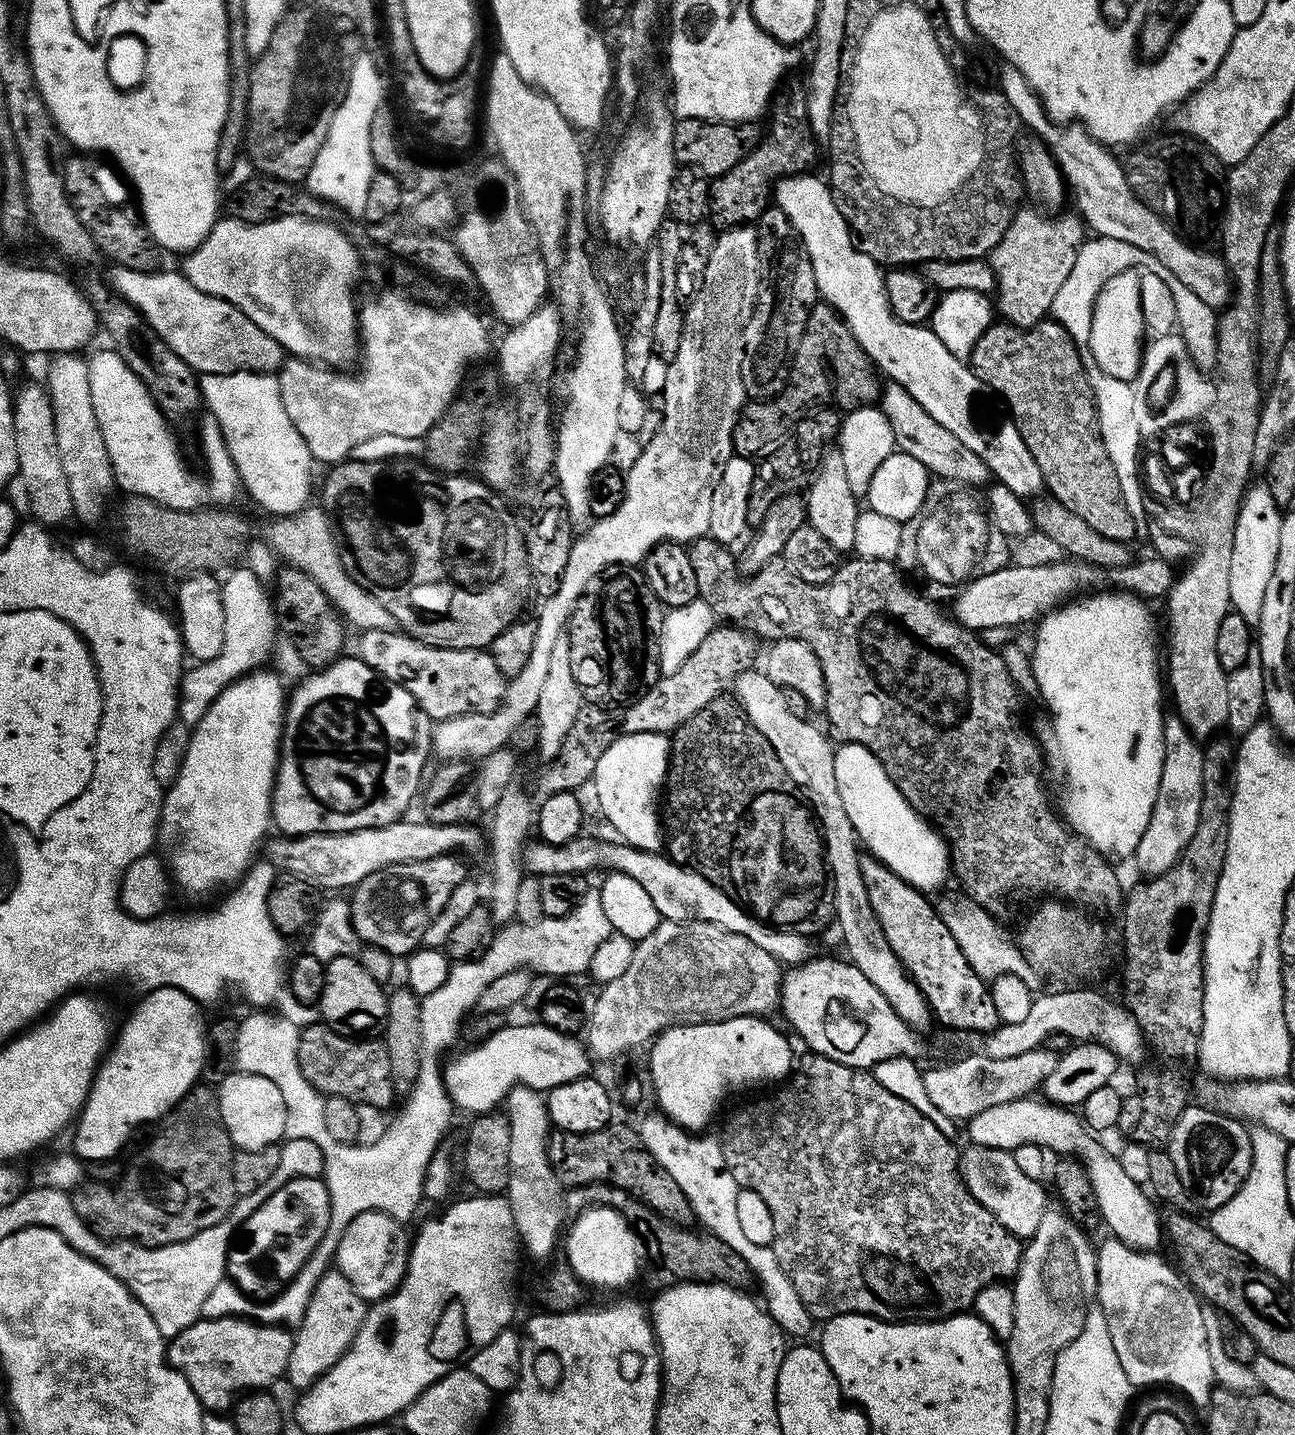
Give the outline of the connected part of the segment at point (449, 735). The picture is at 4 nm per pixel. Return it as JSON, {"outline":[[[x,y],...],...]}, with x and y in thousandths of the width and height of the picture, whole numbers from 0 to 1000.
{"outline":[[[569,157],[567,159],[560,159],[554,164],[548,180],[545,183],[544,194],[542,198],[539,200],[537,206],[534,207],[531,213],[528,219],[528,229],[527,230],[527,239],[524,241],[524,247],[520,247],[520,249],[517,253],[514,258],[514,269],[513,275],[514,276],[514,284],[509,291],[510,299],[504,302],[500,307],[500,310],[495,314],[491,318],[491,321],[488,323],[488,327],[484,327],[482,332],[482,346],[477,353],[477,355],[474,355],[474,358],[470,360],[464,360],[458,362],[456,364],[450,369],[451,371],[444,374],[442,377],[442,383],[440,383],[440,392],[437,392],[437,397],[434,400],[434,406],[431,408],[431,411],[428,411],[428,414],[419,416],[417,424],[417,427],[412,429],[414,433],[414,441],[412,442],[412,453],[409,456],[409,461],[406,461],[405,466],[400,470],[395,472],[389,478],[389,486],[386,491],[381,496],[364,496],[363,498],[357,498],[351,500],[344,500],[344,502],[337,502],[334,506],[334,521],[333,523],[337,524],[341,527],[341,530],[345,531],[347,530],[358,530],[361,527],[368,527],[367,528],[373,528],[379,525],[381,523],[390,521],[393,518],[392,515],[401,509],[405,505],[405,501],[410,500],[413,497],[415,492],[415,483],[419,481],[419,475],[422,472],[422,467],[425,464],[425,456],[428,453],[428,447],[431,447],[432,443],[438,438],[439,432],[442,430],[442,424],[445,422],[445,417],[449,415],[453,411],[453,408],[456,406],[456,403],[459,403],[465,397],[468,397],[475,393],[486,393],[489,394],[493,394],[497,388],[507,381],[507,379],[514,378],[534,378],[547,374],[547,367],[548,367],[548,355],[551,353],[551,341],[554,339],[554,336],[558,336],[558,328],[561,328],[561,322],[564,322],[564,319],[567,317],[565,311],[565,303],[568,299],[568,295],[571,291],[572,286],[575,285],[576,281],[576,274],[575,267],[573,266],[573,249],[575,249],[575,233],[571,231],[571,226],[576,227],[576,224],[581,221],[581,216],[584,215],[584,208],[587,203],[588,190],[588,172],[588,166],[585,164],[585,160],[581,157]]]}

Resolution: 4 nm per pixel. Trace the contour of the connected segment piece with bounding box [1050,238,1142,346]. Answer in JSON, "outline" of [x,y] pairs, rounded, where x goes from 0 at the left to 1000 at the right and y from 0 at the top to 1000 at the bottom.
{"outline":[[[852,166],[838,167],[829,183],[829,188],[826,188],[826,194],[823,194],[820,202],[817,202],[817,206],[814,208],[812,222],[819,226],[832,240],[839,240],[843,233],[843,217],[849,201],[855,195],[860,194],[865,190],[872,189],[875,185],[880,185],[881,181],[882,176],[879,174],[879,171],[873,171],[873,169]]]}

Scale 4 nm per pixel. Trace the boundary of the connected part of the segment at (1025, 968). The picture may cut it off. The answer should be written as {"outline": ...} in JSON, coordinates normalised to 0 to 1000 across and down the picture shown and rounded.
{"outline":[[[747,624],[742,625],[740,628],[738,625],[724,626],[723,636],[725,639],[727,640],[727,643],[730,643],[731,647],[734,648],[734,651],[736,652],[737,655],[740,658],[740,661],[743,662],[743,665],[746,667],[746,670],[749,672],[749,675],[752,676],[752,679],[754,679],[760,683],[761,686],[767,685],[771,679],[781,679],[786,681],[787,683],[792,684],[792,686],[795,689],[799,688],[799,686],[805,682],[802,675],[798,671],[793,667],[793,664],[785,657],[778,656],[776,648],[771,644],[770,640],[765,636],[761,634],[760,632],[755,629],[752,629],[751,626]]]}

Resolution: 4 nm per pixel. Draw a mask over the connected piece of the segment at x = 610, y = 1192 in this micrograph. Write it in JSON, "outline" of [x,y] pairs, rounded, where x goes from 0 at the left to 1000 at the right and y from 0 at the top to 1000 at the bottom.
{"outline":[[[465,824],[447,825],[436,830],[436,841],[442,846],[447,846],[453,842],[473,842],[480,846],[480,849],[486,852],[494,862],[500,877],[500,875],[503,877],[504,884],[500,886],[500,895],[506,899],[512,899],[520,895],[562,895],[575,899],[578,897],[578,894],[581,894],[579,882],[554,862],[546,857],[537,859],[537,855],[517,852],[477,826]]]}

